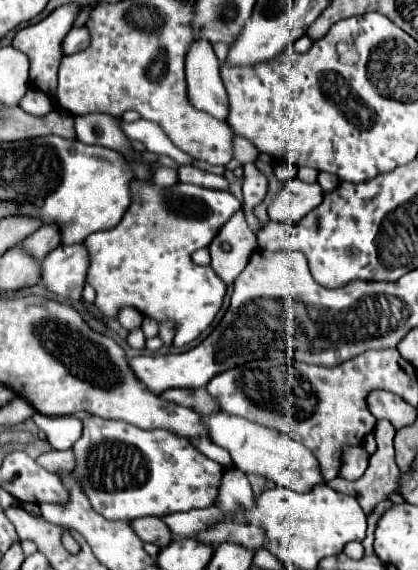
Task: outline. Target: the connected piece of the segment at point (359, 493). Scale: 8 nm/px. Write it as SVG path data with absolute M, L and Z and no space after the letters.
M379 419L375 425L375 439L377 439L377 451L369 459L369 467L365 475L357 481L343 481L333 479L331 485L339 493L347 493L357 499L361 509L365 513L371 513L371 509L387 499L389 493L395 493L399 487L399 467L395 465L395 453L393 453L393 427L389 421Z

